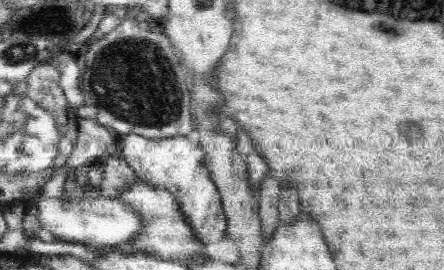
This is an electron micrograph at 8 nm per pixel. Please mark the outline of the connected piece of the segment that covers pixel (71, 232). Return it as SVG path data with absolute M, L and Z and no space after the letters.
M98 193L93 195L82 195L79 203L62 203L57 207L57 197L42 196L37 198L33 206L37 208L37 222L41 224L41 229L53 234L60 241L76 242L83 245L119 245L119 243L129 243L138 238L142 233L143 215L135 212L131 204L119 197L103 197Z

